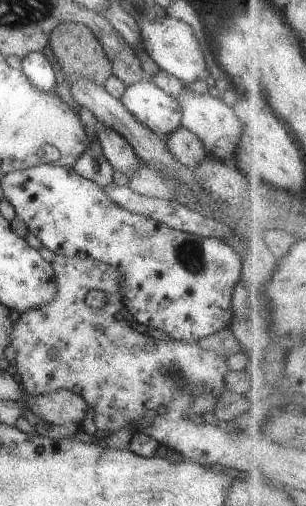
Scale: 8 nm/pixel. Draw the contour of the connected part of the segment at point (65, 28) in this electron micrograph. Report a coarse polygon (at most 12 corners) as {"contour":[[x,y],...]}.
{"contour":[[61,23],[49,44],[65,77],[113,75],[82,23]]}

